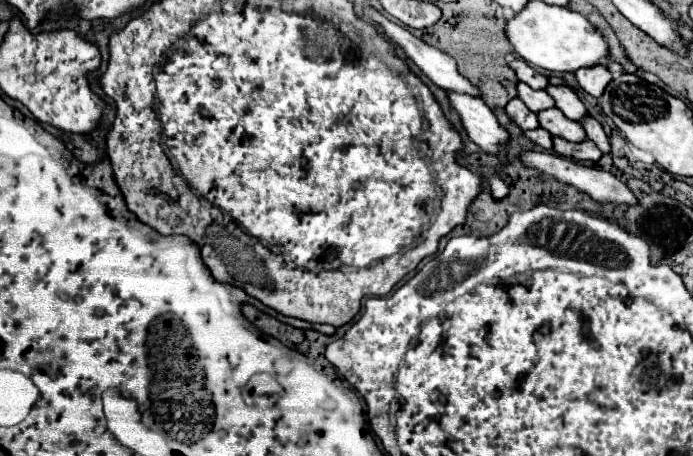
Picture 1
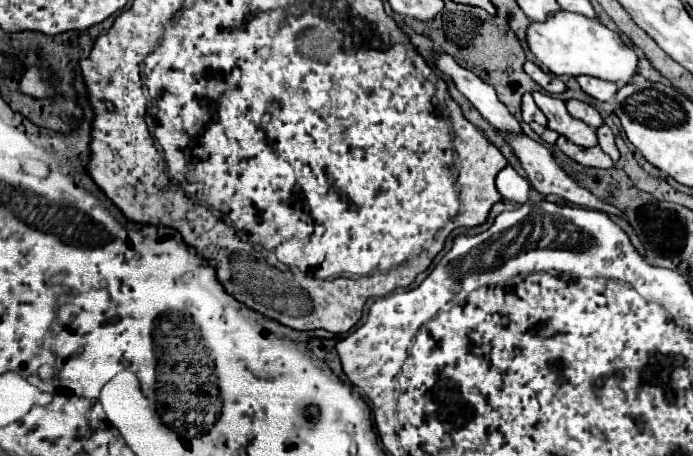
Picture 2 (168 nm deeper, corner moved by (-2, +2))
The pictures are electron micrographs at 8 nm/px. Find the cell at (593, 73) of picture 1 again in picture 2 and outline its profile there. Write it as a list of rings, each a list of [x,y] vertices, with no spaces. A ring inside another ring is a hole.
[[[578,77],[576,81],[580,83],[582,91],[586,91],[590,97],[594,97],[598,101],[610,101],[618,91],[618,85],[614,85],[610,81],[598,81],[594,77]]]

